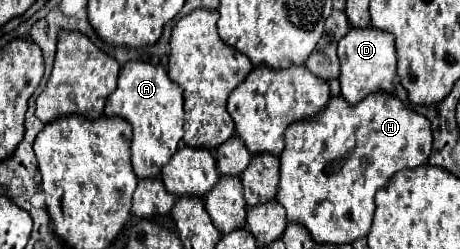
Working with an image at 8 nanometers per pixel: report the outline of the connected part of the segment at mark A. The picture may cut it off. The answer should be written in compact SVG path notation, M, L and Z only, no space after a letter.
M129 61L121 67L119 85L107 97L107 117L121 117L133 127L131 167L139 179L159 177L161 167L171 161L183 137L183 89L167 77L163 65Z

